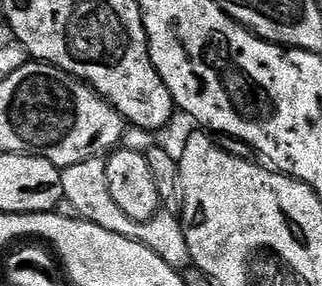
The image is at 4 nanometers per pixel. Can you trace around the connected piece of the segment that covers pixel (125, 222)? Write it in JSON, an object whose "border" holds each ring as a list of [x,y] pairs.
{"border":[[[94,158],[91,161],[83,161],[79,165],[66,167],[63,178],[64,197],[68,203],[73,204],[76,209],[74,211],[84,219],[96,223],[107,231],[117,232],[119,235],[142,242],[175,269],[188,269],[192,265],[193,255],[182,219],[176,213],[165,210],[156,214],[149,224],[132,220],[113,200],[108,190],[107,178],[107,163],[103,158]]]}

